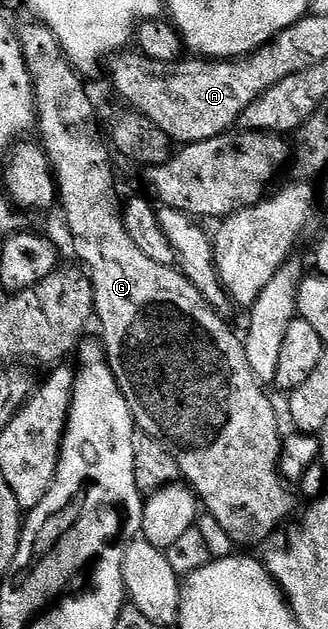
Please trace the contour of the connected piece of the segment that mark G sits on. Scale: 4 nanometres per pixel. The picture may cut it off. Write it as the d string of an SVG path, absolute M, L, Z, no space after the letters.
M31 23L26 25L24 29L21 27L18 33L22 54L25 56L26 66L29 68L30 78L35 88L35 127L38 131L40 130L38 140L44 152L47 154L49 162L52 163L52 170L56 177L56 186L58 189L58 204L59 207L64 207L64 216L68 219L69 230L72 231L72 248L76 251L77 258L88 267L86 272L92 282L92 293L94 294L94 302L96 303L94 316L97 321L100 319L100 332L104 335L102 337L104 355L108 361L110 370L114 374L114 378L118 382L120 393L124 395L126 402L130 406L132 417L136 419L137 429L143 435L145 432L146 435L153 436L156 440L160 440L164 436L165 442L172 447L172 452L170 452L171 459L174 461L179 475L181 477L185 476L183 479L196 493L203 511L205 508L216 519L217 526L234 543L260 544L263 540L270 539L280 527L281 531L293 519L294 513L297 511L297 497L295 495L292 497L288 493L289 485L286 483L280 470L282 431L280 432L280 420L276 417L276 408L272 405L271 398L264 393L267 392L265 385L256 379L254 370L250 370L250 362L246 362L246 350L244 349L243 339L239 335L236 337L235 330L224 321L225 317L217 312L216 309L212 308L210 302L206 302L206 298L202 298L198 286L190 283L183 272L180 271L179 267L158 262L154 258L142 254L142 250L138 250L138 246L134 246L134 238L130 238L130 234L124 225L122 199L120 200L119 194L116 193L116 172L112 169L111 164L113 153L110 151L105 137L100 137L100 128L96 125L96 104L92 101L92 96L88 93L87 86L84 85L86 83L85 77L80 75L76 71L75 66L68 60L67 54L65 54L63 47L54 34L54 30L48 28L44 23Z

